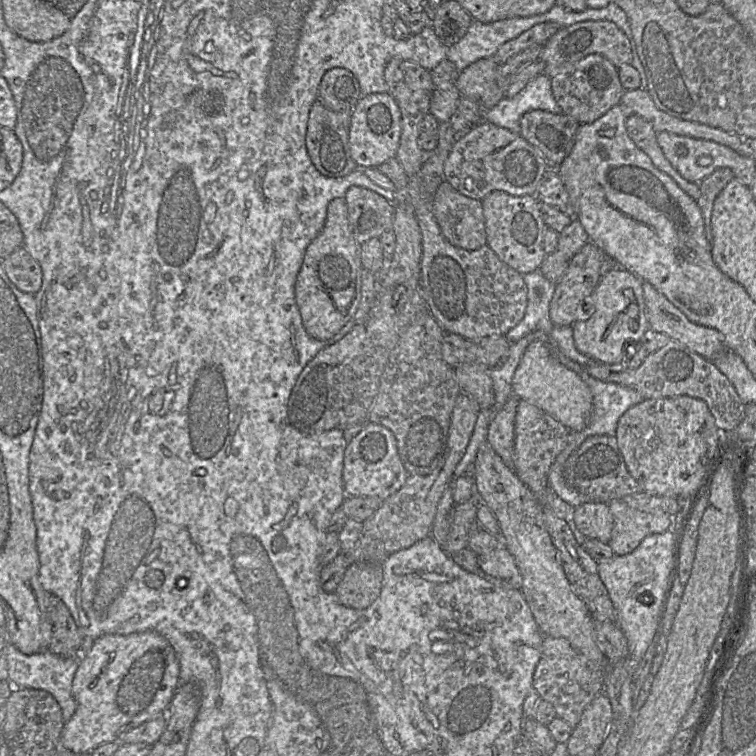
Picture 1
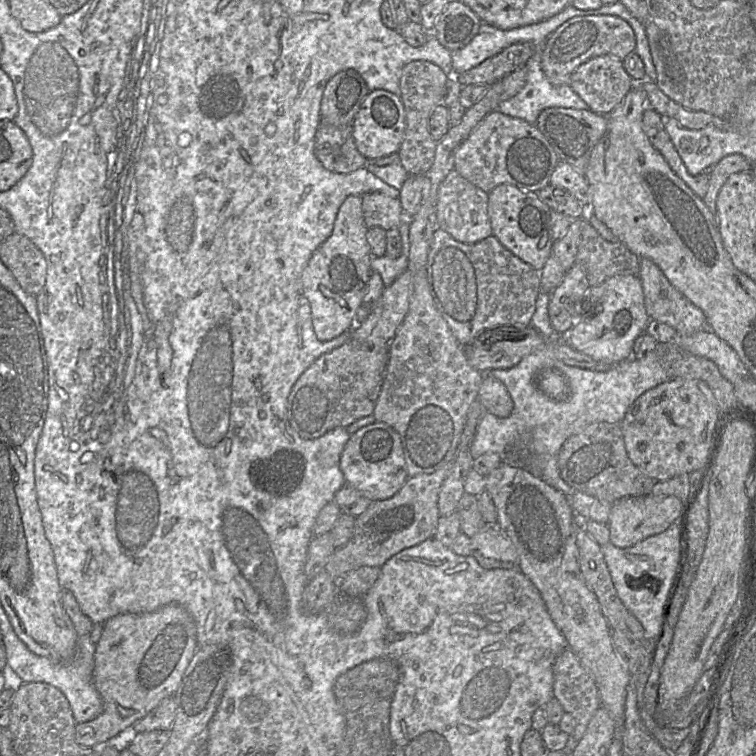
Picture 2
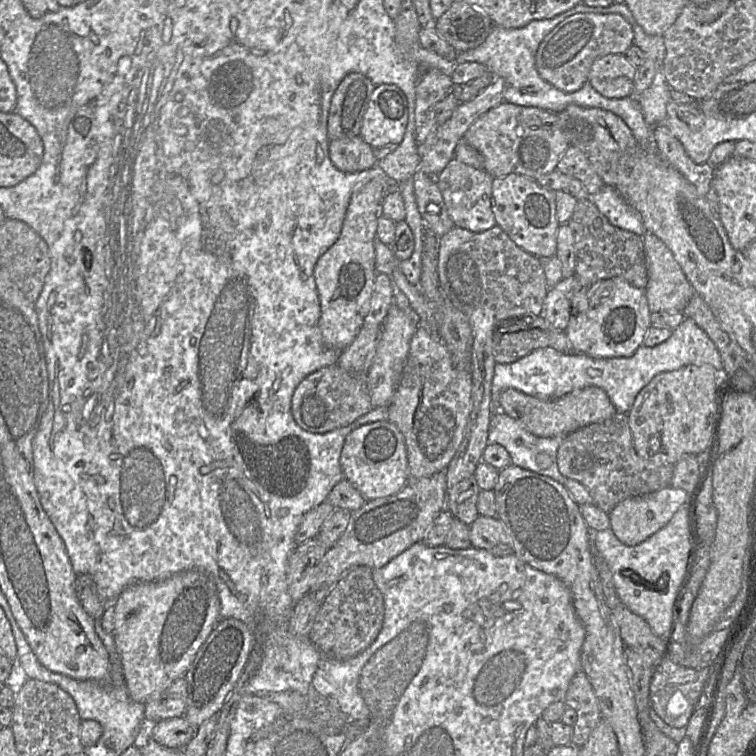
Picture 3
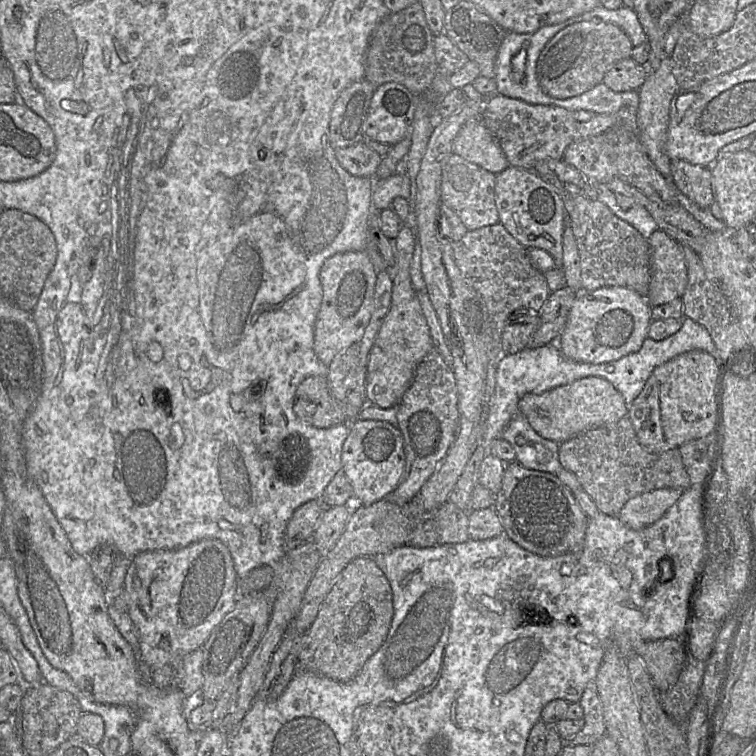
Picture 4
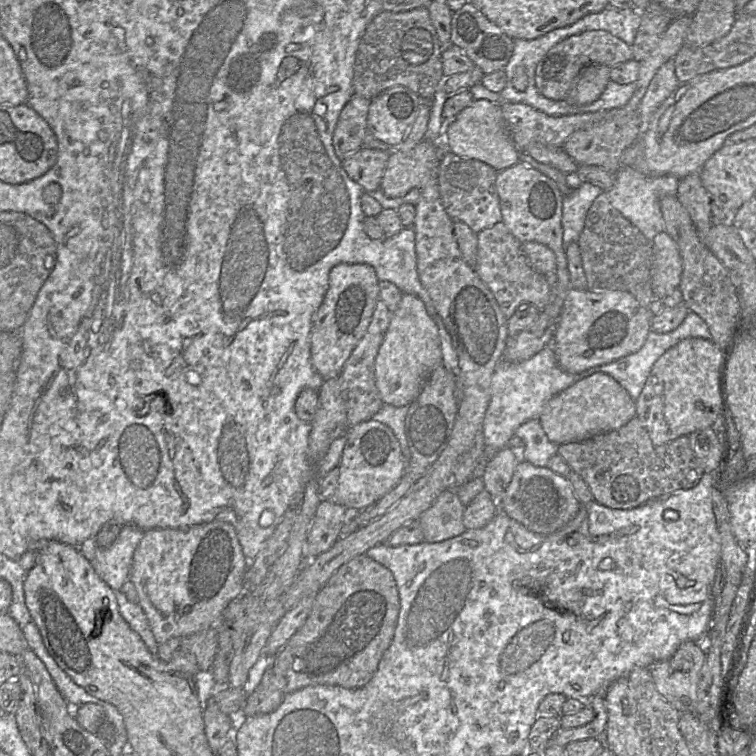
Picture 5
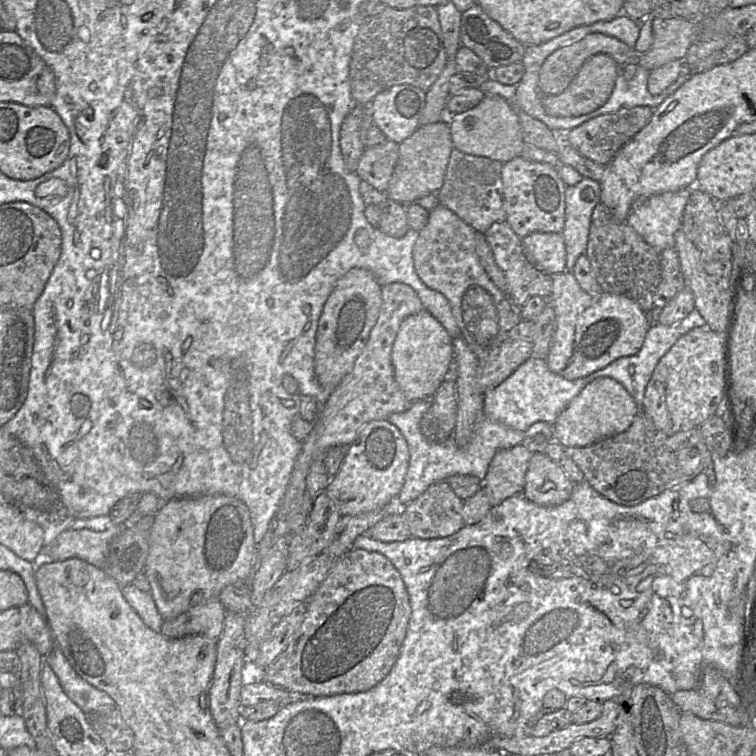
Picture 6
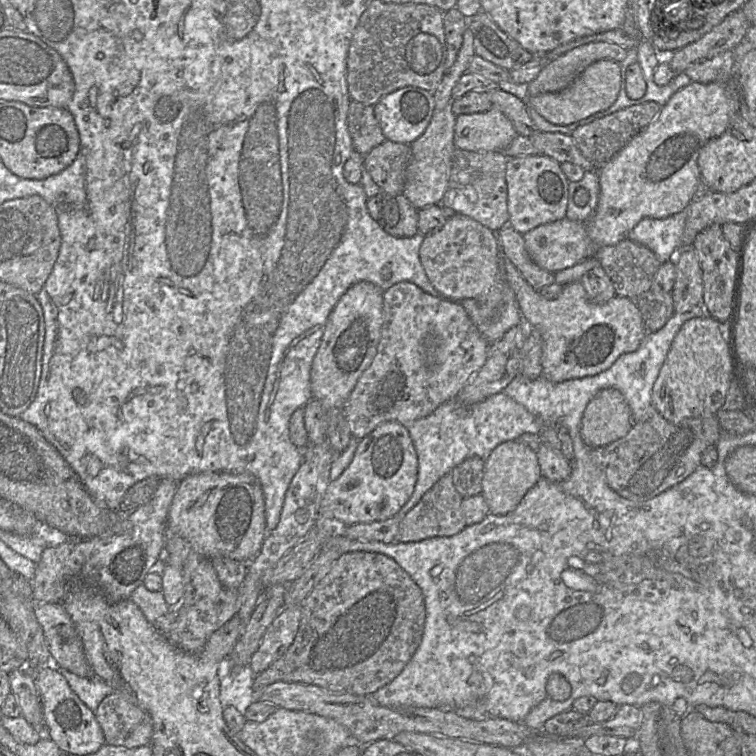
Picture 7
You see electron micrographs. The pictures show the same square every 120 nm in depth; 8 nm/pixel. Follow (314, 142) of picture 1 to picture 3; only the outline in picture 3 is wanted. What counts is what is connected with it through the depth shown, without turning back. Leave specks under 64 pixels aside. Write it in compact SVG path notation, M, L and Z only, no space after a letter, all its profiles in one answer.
M360 136L329 141L329 158L342 172L361 172L377 165L373 148Z

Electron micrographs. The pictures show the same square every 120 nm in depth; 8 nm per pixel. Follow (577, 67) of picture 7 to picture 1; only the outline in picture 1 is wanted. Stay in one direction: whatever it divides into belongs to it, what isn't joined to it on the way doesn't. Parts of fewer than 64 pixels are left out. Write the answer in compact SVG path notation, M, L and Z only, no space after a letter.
M589 20L560 27L543 45L539 61L543 64L543 73L552 78L563 65L579 61L590 54L604 56L617 69L623 64L631 64L632 60L630 41L613 22Z

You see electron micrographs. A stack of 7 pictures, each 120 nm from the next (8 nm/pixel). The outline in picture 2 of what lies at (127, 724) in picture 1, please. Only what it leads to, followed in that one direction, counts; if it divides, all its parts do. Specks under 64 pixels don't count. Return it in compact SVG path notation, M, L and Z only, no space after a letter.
M168 604L150 613L118 614L103 624L102 635L95 645L92 682L102 698L103 711L95 719L75 727L76 742L88 748L108 741L163 699L173 696L199 647L196 624L178 604Z

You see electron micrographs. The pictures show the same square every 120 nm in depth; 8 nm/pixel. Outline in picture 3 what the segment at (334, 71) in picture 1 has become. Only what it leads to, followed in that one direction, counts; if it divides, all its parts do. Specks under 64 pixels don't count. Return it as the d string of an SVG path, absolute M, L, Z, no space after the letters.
M349 73L334 91L327 120L330 140L359 136L375 85L361 73Z

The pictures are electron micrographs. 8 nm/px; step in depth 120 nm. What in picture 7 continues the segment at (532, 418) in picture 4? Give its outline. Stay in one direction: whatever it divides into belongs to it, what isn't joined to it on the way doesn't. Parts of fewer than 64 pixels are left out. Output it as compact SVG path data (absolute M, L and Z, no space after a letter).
M605 388L586 406L580 435L587 446L599 448L625 436L632 426L632 412L623 394L617 389Z

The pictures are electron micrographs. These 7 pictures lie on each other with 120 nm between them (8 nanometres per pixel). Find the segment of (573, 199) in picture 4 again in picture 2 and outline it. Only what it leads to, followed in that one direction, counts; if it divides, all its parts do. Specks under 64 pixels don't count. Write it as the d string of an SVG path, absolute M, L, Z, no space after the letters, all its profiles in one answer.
M587 220L580 222L576 263L582 267L590 287L616 275L638 276L640 268L637 255L621 242L602 238Z

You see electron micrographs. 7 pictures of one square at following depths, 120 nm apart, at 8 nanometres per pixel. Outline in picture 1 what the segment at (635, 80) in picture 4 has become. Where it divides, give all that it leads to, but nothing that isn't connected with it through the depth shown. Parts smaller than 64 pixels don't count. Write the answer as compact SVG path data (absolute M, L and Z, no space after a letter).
M590 54L579 61L563 65L550 80L552 93L561 113L580 124L593 123L619 104L625 92L619 80L618 69L600 54Z

